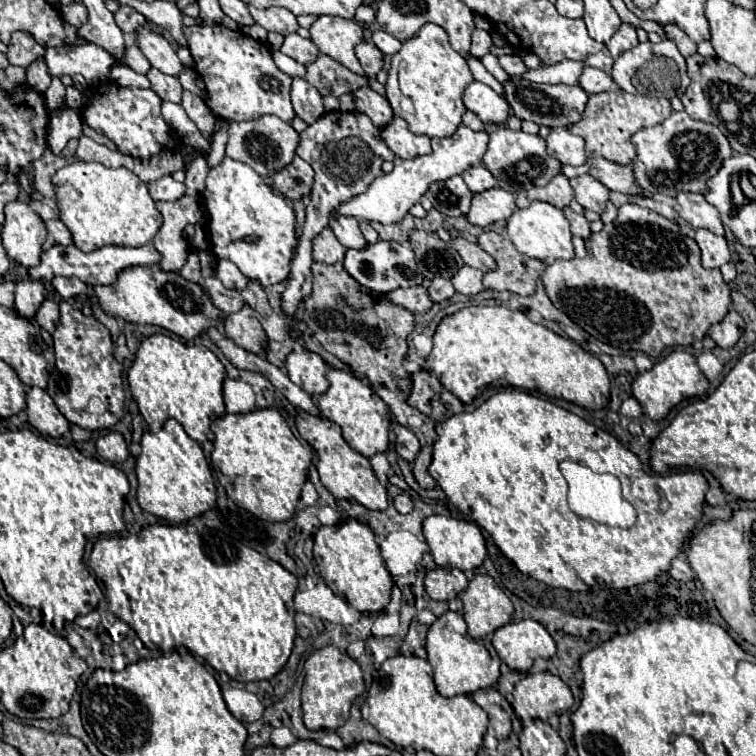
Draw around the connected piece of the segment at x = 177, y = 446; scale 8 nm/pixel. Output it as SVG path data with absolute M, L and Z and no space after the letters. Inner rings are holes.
M169 419L161 431L143 435L135 471L139 479L137 501L141 509L155 517L171 523L185 523L215 507L215 481L211 465L199 443L193 441L175 419Z

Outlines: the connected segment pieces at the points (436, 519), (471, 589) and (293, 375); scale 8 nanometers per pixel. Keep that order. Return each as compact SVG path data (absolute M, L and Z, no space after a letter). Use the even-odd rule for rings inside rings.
M431 515L423 521L423 535L427 545L431 547L431 555L439 567L455 567L465 571L473 571L483 565L487 557L487 547L485 539L481 535L481 529L475 523L463 521L463 519L453 519L453 517L443 517L443 515Z
M475 575L459 597L463 601L463 617L473 639L489 637L513 617L513 603L489 575Z
M307 349L299 353L293 351L285 359L285 367L289 379L301 389L305 389L309 395L321 395L327 391L327 363L317 353L311 353Z

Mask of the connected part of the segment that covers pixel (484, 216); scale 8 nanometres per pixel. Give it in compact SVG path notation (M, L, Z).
M493 187L487 191L475 193L467 219L473 225L487 227L495 221L501 221L501 219L505 221L515 209L517 209L515 197L509 191L503 191L501 187Z

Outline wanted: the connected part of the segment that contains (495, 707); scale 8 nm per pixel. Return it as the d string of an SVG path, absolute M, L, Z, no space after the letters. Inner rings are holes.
M495 687L481 689L471 697L489 717L487 733L499 741L507 739L507 735L511 733L511 715L513 715L513 707L509 705L509 701Z

